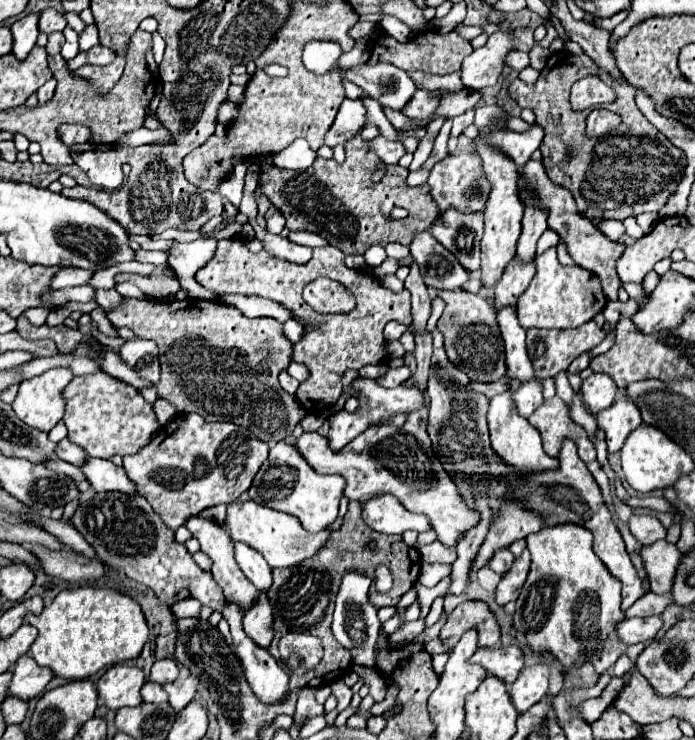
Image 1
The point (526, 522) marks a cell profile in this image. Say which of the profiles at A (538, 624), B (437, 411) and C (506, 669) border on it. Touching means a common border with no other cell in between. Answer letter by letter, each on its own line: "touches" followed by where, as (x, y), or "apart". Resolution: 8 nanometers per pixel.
A: touches (534, 532)
B: touches (498, 516)
C: apart

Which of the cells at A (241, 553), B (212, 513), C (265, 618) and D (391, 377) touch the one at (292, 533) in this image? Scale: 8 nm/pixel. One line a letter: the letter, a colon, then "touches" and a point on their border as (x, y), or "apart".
A: touches (256, 551)
B: touches (226, 512)
C: apart
D: apart

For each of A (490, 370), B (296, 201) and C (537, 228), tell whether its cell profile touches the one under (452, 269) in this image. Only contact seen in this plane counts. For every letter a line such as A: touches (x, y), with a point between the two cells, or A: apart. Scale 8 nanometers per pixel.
A: touches (447, 289)
B: touches (415, 235)
C: apart

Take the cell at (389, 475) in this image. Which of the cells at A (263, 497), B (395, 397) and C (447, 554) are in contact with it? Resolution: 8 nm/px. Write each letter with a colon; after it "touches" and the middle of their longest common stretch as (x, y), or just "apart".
A: touches (316, 470)
B: touches (353, 439)
C: touches (444, 544)

